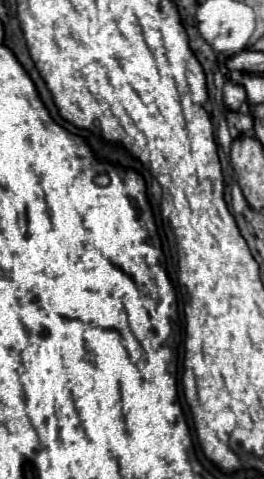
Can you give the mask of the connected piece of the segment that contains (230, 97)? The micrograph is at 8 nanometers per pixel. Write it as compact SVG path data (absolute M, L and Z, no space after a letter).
M226 82L224 84L224 106L232 112L238 112L242 108L242 104L246 102L246 92L242 90L242 86L236 86L236 84L230 84Z

